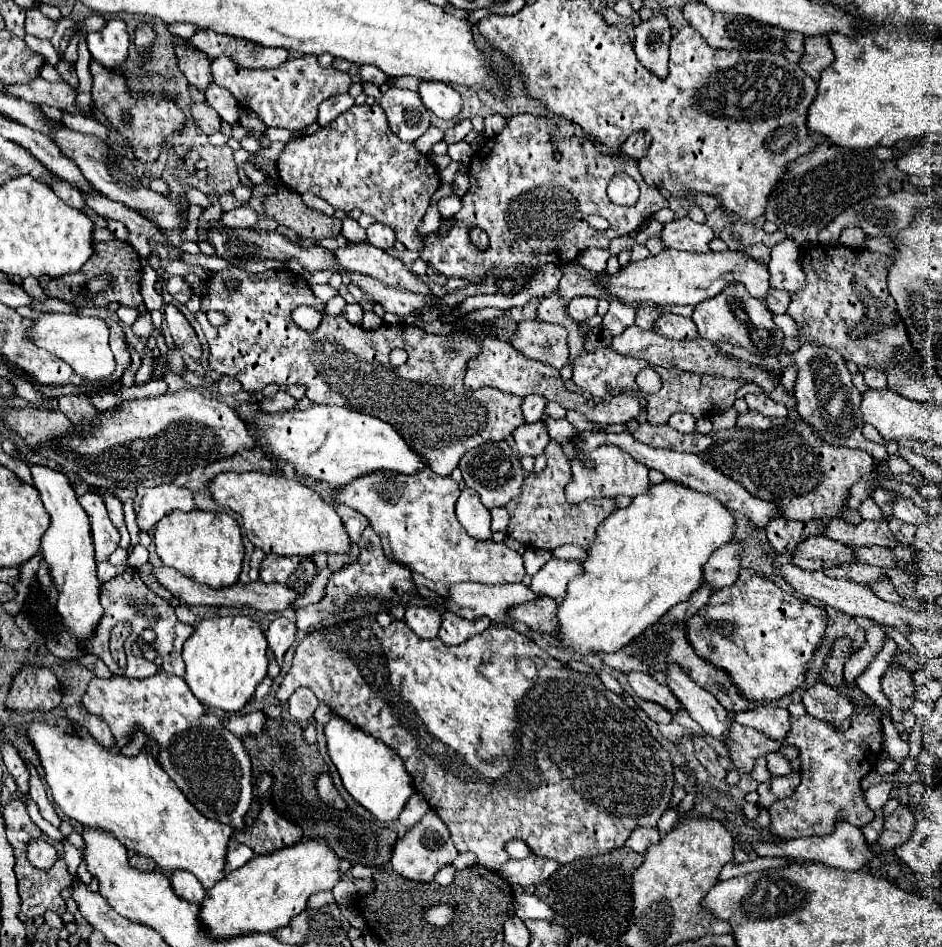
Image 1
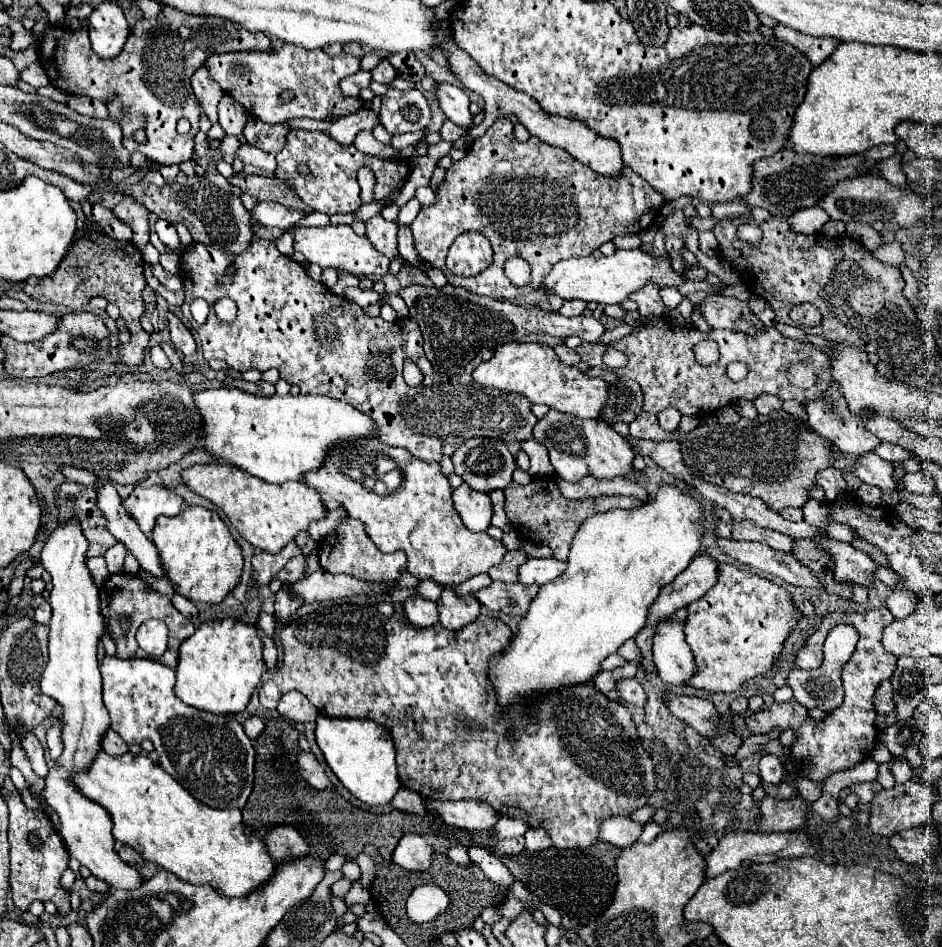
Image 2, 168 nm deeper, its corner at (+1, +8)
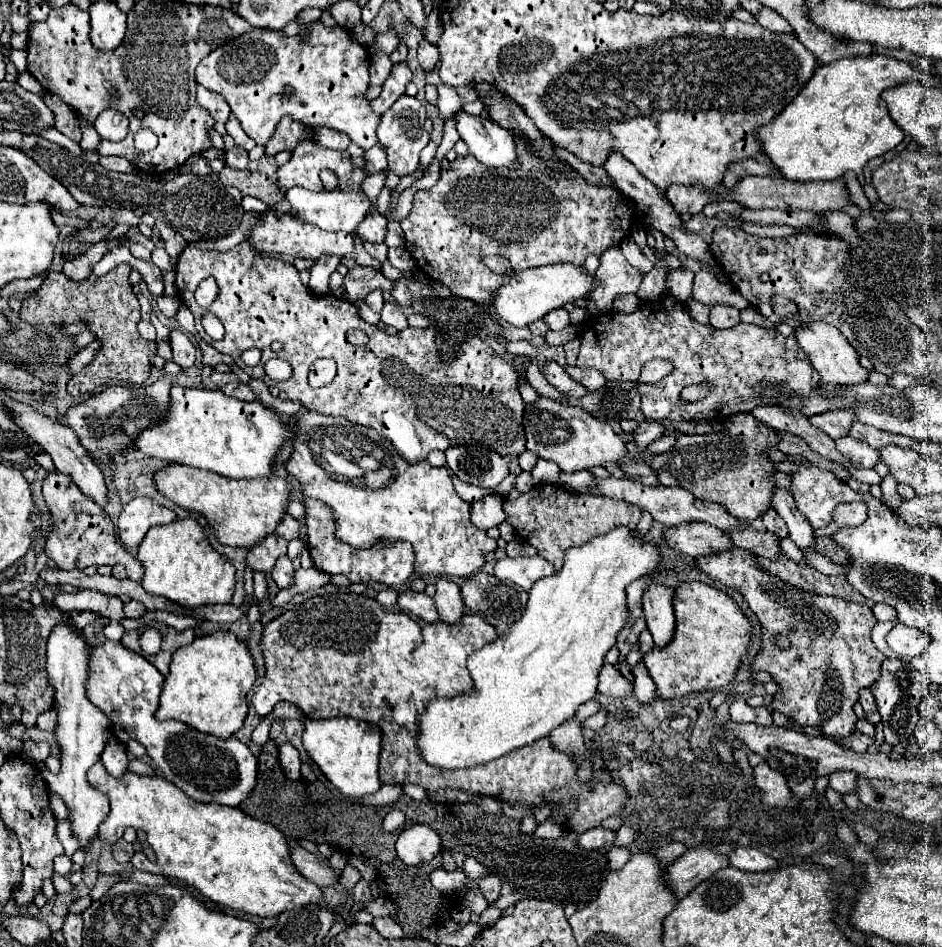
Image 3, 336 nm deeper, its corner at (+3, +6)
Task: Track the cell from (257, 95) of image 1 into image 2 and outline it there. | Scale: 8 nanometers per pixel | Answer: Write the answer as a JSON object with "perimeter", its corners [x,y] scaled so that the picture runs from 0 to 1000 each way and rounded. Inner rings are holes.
{"perimeter":[[[299,48],[291,50],[285,56],[274,54],[257,54],[257,56],[236,56],[236,58],[223,58],[219,62],[219,71],[225,79],[225,83],[255,111],[261,113],[261,117],[270,124],[274,124],[280,130],[301,130],[312,124],[327,124],[327,126],[344,126],[348,119],[355,121],[369,121],[382,115],[382,109],[378,102],[365,102],[359,88],[363,81],[376,79],[382,73],[382,62],[369,56],[361,56],[357,60],[348,60],[342,52],[327,54],[312,48]],[[301,96],[312,96],[312,102],[308,107],[299,107],[297,100]]]}

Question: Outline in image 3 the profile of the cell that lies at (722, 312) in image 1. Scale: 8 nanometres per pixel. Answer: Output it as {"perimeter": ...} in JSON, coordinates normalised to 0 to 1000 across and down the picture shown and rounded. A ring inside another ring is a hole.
{"perimeter":[[[760,322],[756,324],[754,331],[754,343],[758,347],[775,347],[779,343],[786,341],[786,328],[779,324],[771,324],[771,322]]]}

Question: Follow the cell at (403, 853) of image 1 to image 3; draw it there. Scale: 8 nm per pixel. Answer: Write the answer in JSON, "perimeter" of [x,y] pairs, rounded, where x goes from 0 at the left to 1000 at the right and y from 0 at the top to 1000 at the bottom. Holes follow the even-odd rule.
{"perimeter":[[[437,871],[429,875],[420,888],[420,901],[431,913],[446,913],[456,909],[469,897],[465,880],[452,871]]]}

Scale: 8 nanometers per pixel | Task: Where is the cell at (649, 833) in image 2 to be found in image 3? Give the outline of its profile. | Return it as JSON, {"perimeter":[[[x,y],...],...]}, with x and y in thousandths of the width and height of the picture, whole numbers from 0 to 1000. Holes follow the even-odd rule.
{"perimeter":[[[656,894],[656,897],[648,897],[648,901],[643,905],[645,905],[645,920],[656,920],[669,907],[669,901],[665,897]]]}

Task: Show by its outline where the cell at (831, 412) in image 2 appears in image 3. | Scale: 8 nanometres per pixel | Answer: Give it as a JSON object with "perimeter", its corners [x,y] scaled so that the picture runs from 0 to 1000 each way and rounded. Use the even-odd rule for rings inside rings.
{"perimeter":[[[904,461],[887,464],[887,474],[896,483],[900,483],[909,495],[928,495],[928,491],[932,489],[932,478],[924,470]]]}

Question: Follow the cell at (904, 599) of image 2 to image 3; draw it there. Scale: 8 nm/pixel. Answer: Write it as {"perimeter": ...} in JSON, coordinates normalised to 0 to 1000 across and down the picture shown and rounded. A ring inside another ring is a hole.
{"perimeter":[[[932,637],[926,641],[928,649],[932,656],[949,656],[951,654],[951,645],[945,641],[945,639],[938,639],[938,637]]]}

